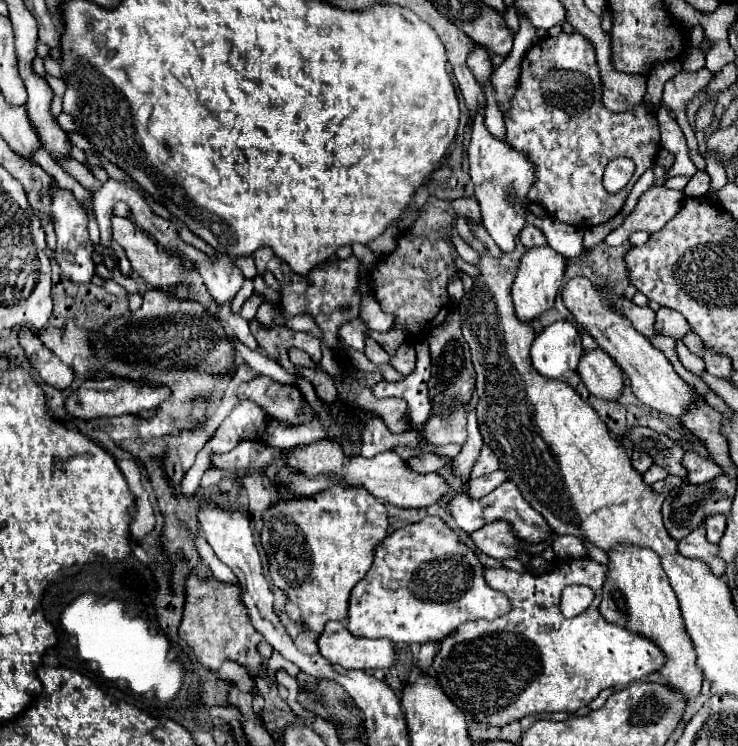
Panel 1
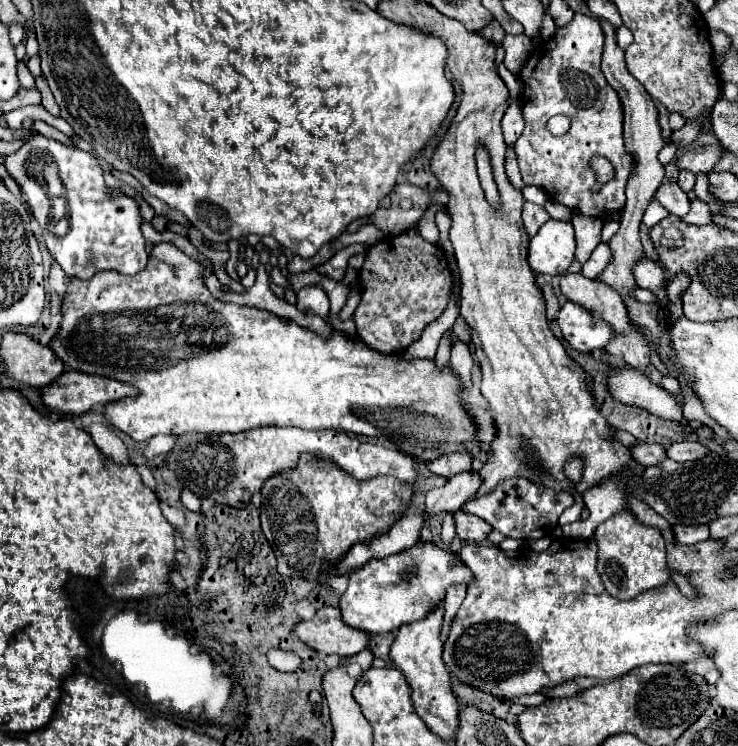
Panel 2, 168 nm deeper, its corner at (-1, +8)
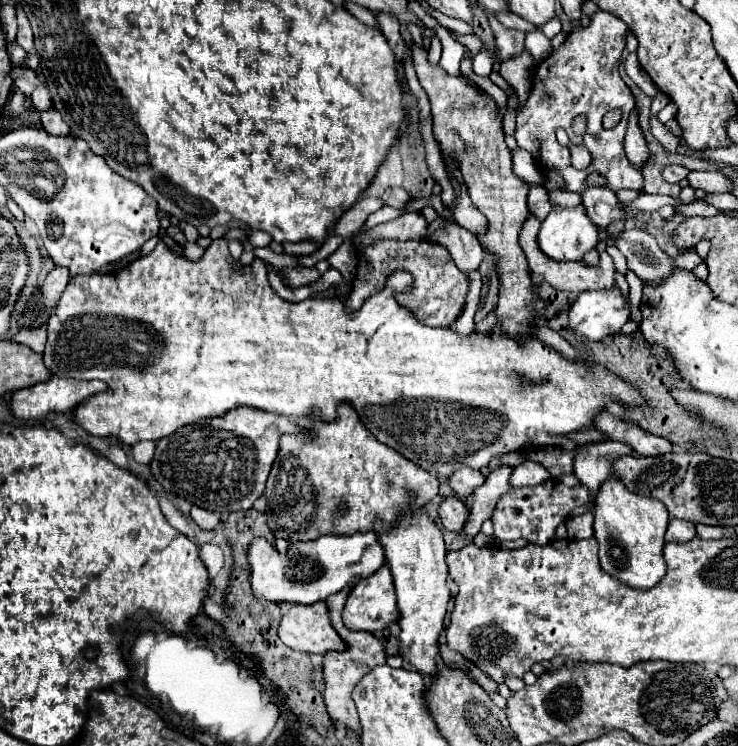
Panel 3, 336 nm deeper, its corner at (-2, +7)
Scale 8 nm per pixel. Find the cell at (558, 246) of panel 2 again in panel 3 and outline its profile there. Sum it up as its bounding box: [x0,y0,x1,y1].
[538,203,600,261]

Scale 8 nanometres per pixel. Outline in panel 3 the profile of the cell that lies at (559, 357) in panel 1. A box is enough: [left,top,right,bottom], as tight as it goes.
[570,285,630,341]

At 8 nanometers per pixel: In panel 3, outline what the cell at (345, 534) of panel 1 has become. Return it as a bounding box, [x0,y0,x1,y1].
[266,403,438,541]

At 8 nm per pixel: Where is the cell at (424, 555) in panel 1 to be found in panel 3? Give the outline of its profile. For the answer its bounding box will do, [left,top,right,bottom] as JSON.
[342,565,400,631]

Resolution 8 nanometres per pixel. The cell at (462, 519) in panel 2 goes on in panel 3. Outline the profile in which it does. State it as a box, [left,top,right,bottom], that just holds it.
[438,495,468,533]

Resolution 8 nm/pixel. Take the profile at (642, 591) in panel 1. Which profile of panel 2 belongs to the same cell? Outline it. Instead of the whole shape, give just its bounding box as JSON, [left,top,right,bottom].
[595,512,669,600]

